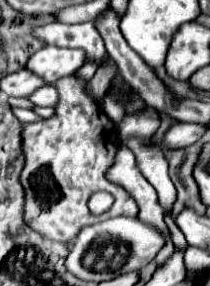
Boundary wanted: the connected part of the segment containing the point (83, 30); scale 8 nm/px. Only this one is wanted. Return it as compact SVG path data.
M50 22L44 26L32 28L32 36L40 40L42 44L58 46L58 48L80 48L86 52L86 62L94 62L100 66L108 62L108 52L104 48L104 42L100 34L96 32L92 22L84 24L62 24L62 22Z

